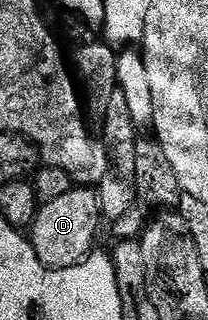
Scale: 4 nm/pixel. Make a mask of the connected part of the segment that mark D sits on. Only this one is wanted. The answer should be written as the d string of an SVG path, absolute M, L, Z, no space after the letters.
M72 186L69 193L64 193L54 201L40 206L34 225L29 228L29 238L37 257L52 271L69 269L82 263L92 254L95 243L95 230L101 224L99 196L92 188Z

